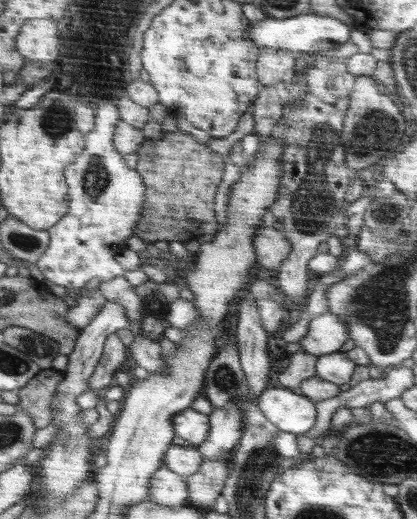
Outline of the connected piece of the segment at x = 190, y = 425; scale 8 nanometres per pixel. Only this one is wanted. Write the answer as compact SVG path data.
M186 408L183 412L178 412L171 422L175 428L175 435L195 446L202 444L208 432L211 432L210 416L196 409Z

